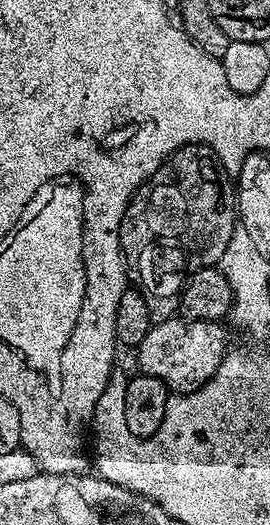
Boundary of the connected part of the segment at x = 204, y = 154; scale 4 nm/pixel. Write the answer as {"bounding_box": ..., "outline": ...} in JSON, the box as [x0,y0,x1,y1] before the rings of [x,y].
{"bounding_box":[121,145,239,311],"outline":[[[184,145],[182,149],[177,149],[173,155],[166,159],[161,165],[159,171],[155,171],[155,175],[150,177],[140,189],[137,190],[136,195],[130,199],[127,211],[121,220],[121,251],[125,255],[126,266],[138,277],[140,288],[147,297],[147,307],[154,311],[160,309],[173,309],[169,311],[180,310],[181,307],[181,291],[185,287],[191,275],[195,275],[201,269],[212,269],[223,259],[223,251],[227,251],[227,243],[231,243],[231,235],[239,227],[238,208],[235,200],[235,189],[231,184],[229,186],[230,178],[223,172],[219,158],[213,152],[213,148],[209,145]]]}

